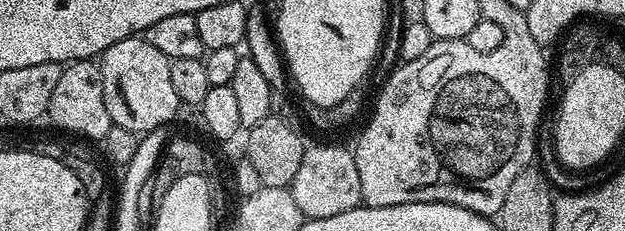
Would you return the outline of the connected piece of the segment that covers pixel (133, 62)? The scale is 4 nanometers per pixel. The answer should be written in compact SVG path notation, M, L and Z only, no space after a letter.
M138 35L128 37L101 54L99 64L103 75L103 99L107 103L107 115L111 115L113 124L119 127L127 127L127 131L144 135L160 130L161 125L165 125L179 110L179 102L175 95L175 87L171 83L170 57L163 55L163 51L158 51L151 47L151 43L145 41L144 36Z

